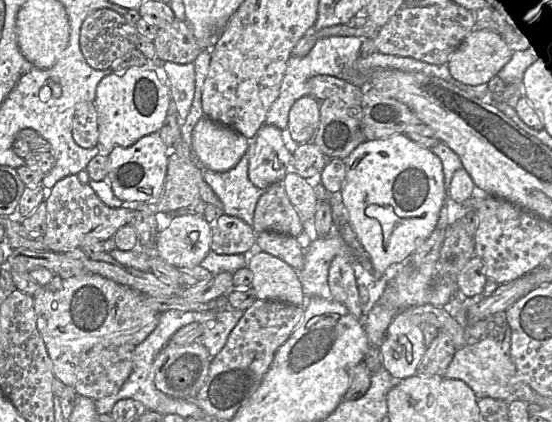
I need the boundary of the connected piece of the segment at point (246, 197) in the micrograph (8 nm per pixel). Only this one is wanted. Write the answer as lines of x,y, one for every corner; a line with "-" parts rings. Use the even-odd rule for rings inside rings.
252,138
240,161
226,172
203,169
203,179
221,201
223,213
238,217
250,226
254,223
257,201
267,191
256,187
248,178
249,159
254,149

